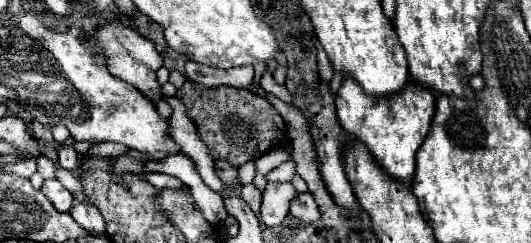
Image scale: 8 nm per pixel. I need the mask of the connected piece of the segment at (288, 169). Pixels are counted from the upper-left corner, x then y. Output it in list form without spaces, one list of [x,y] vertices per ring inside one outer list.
[[[290,156],[289,160],[285,163],[282,163],[280,166],[278,166],[276,169],[269,172],[266,177],[268,181],[284,181],[289,182],[293,178],[293,176],[296,174],[295,164],[293,161],[291,161],[292,158]]]

